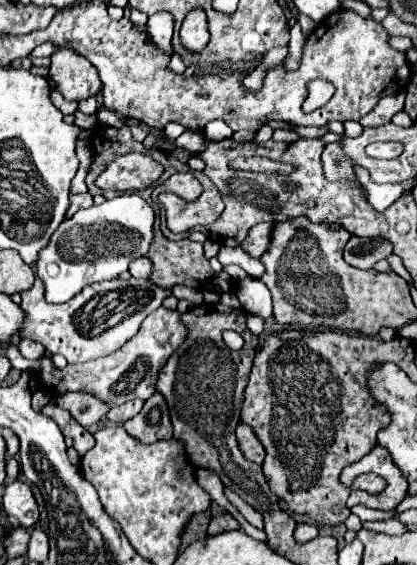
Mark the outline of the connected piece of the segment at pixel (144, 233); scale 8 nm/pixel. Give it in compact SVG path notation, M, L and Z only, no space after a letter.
M122 194L100 206L78 210L72 218L66 218L34 262L36 276L46 290L46 300L54 304L68 302L84 286L100 280L114 280L128 272L132 260L148 254L154 238L152 226L154 210L138 194Z

